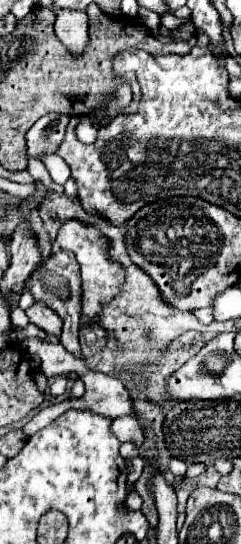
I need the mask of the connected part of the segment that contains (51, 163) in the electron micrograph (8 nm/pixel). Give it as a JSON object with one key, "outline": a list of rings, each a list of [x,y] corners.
{"outline":[[[57,154],[44,155],[41,157],[41,161],[47,168],[51,179],[55,183],[63,186],[70,178],[71,171],[69,166]]]}

